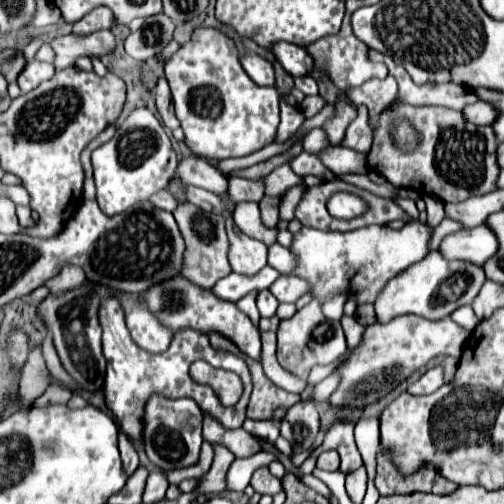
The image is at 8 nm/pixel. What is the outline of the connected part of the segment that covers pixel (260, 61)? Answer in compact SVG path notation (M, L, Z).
M245 53L245 55L241 55L241 65L243 65L245 73L257 85L271 85L271 87L275 85L273 65L265 57L259 57L259 55L253 55L253 53Z

